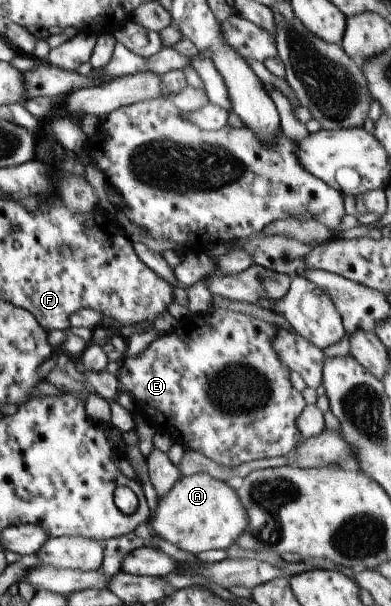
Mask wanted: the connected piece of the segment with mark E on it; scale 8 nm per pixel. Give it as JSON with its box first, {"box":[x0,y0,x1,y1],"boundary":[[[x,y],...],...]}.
{"box":[117,309,308,466],"boundary":[[[215,309],[209,314],[192,315],[188,323],[181,332],[171,330],[161,333],[137,356],[133,356],[133,358],[123,356],[122,367],[118,370],[117,376],[121,390],[129,392],[131,398],[135,400],[135,411],[140,413],[145,422],[151,425],[156,432],[169,434],[173,442],[180,443],[185,449],[189,448],[201,452],[207,458],[211,458],[211,460],[215,460],[218,464],[225,466],[239,466],[244,462],[253,462],[253,460],[258,458],[285,456],[293,452],[297,448],[297,444],[302,440],[301,432],[299,432],[296,422],[308,404],[305,402],[302,392],[293,387],[289,379],[291,370],[279,360],[279,356],[277,356],[277,352],[275,352],[273,344],[271,344],[277,338],[278,326],[265,322],[265,320],[260,318],[253,318],[249,314]]]}

